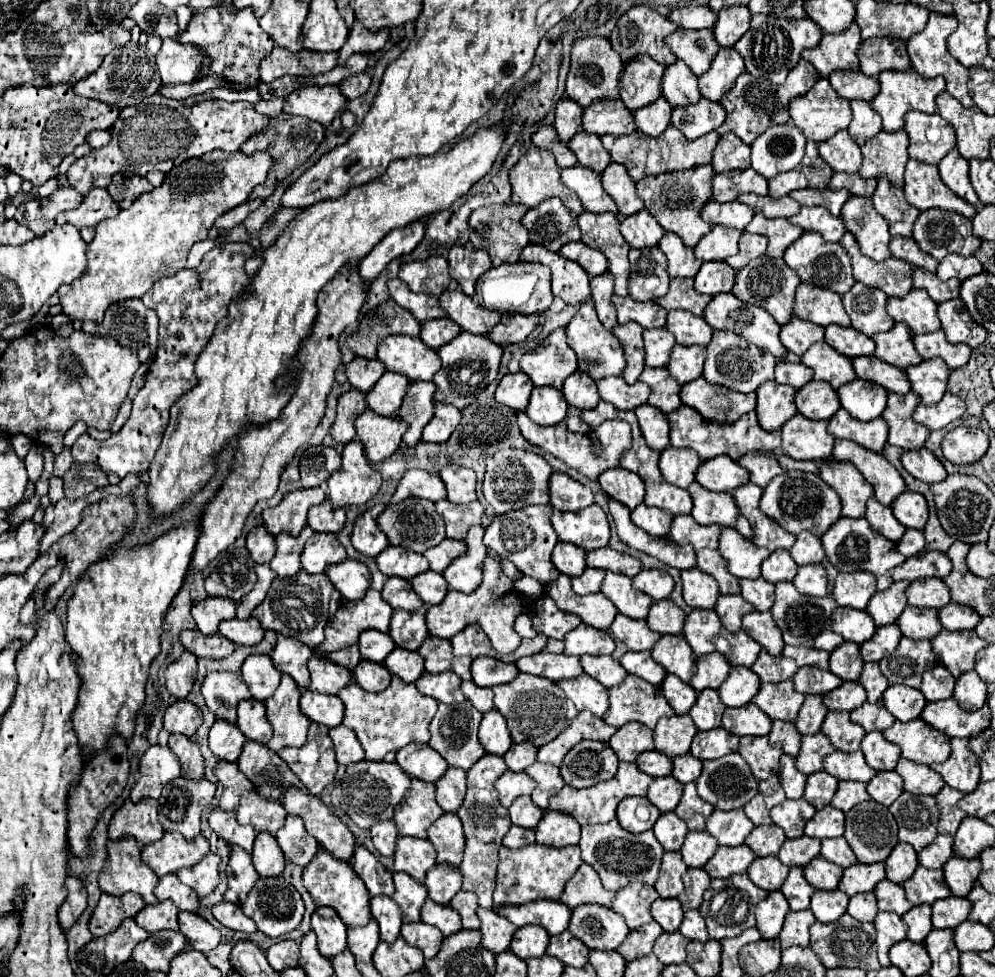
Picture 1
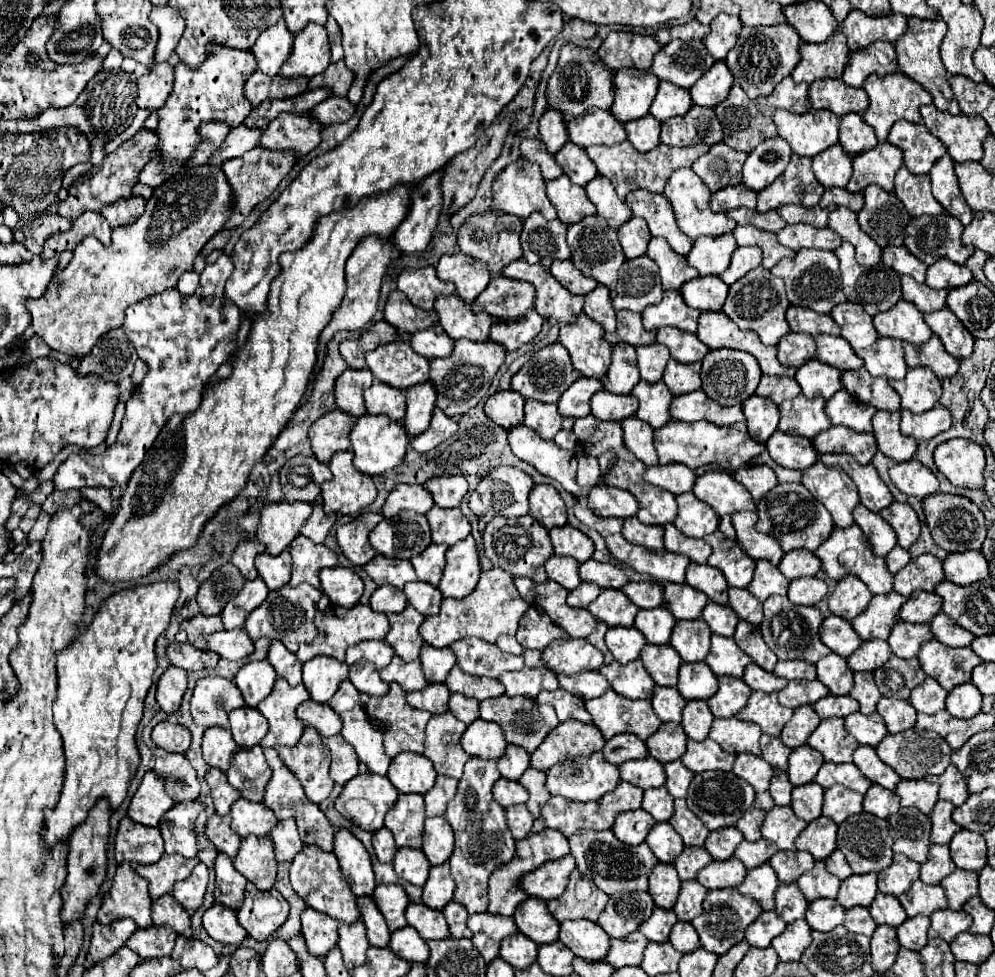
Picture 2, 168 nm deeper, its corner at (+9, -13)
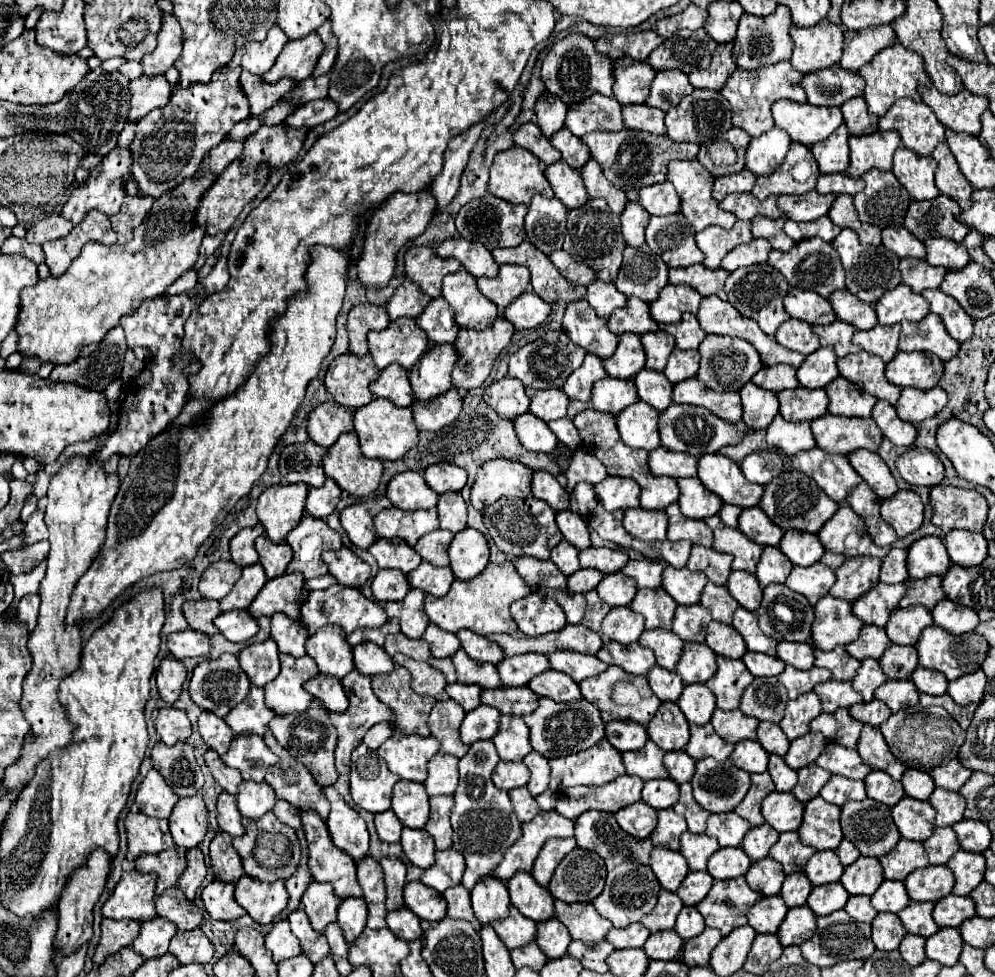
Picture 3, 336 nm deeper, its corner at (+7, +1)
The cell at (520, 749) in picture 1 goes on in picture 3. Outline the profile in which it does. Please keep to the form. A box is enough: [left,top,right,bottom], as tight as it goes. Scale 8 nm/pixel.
[493,716,533,762]

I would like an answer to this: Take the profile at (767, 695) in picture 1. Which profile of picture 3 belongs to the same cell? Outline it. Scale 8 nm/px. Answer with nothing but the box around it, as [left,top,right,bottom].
[739,678,787,724]

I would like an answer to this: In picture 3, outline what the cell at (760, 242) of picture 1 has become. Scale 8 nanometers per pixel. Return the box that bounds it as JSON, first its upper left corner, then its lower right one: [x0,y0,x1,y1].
[721,238,771,272]

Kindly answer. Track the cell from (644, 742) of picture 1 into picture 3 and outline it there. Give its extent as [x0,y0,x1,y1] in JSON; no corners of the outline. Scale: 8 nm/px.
[605,720,649,750]

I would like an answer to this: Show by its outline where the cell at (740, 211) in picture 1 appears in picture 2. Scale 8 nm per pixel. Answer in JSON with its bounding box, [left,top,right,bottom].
[663,168,737,240]

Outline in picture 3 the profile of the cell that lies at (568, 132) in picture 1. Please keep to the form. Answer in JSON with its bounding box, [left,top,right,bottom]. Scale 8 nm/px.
[535,92,567,138]

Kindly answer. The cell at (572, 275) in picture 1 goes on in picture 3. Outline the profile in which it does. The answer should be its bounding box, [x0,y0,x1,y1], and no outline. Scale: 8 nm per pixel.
[491,242,585,304]

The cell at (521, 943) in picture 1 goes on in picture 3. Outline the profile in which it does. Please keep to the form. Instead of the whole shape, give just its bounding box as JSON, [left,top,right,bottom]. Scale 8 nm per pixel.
[491,906,535,950]

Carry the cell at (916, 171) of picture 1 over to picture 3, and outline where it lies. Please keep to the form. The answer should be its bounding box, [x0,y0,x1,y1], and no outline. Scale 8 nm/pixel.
[893,148,939,200]

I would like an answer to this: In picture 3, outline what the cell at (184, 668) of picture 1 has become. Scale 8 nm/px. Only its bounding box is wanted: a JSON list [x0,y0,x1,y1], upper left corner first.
[155,658,187,704]

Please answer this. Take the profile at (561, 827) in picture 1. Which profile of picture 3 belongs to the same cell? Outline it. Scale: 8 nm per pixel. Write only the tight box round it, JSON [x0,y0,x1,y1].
[493,810,573,882]

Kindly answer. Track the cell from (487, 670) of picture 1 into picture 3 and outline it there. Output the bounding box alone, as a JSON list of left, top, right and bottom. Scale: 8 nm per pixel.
[451,650,501,688]

